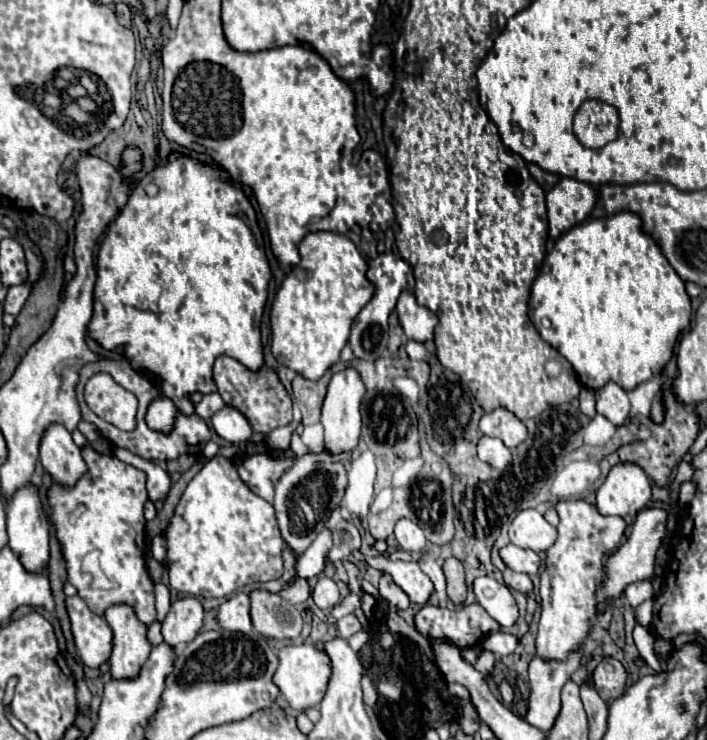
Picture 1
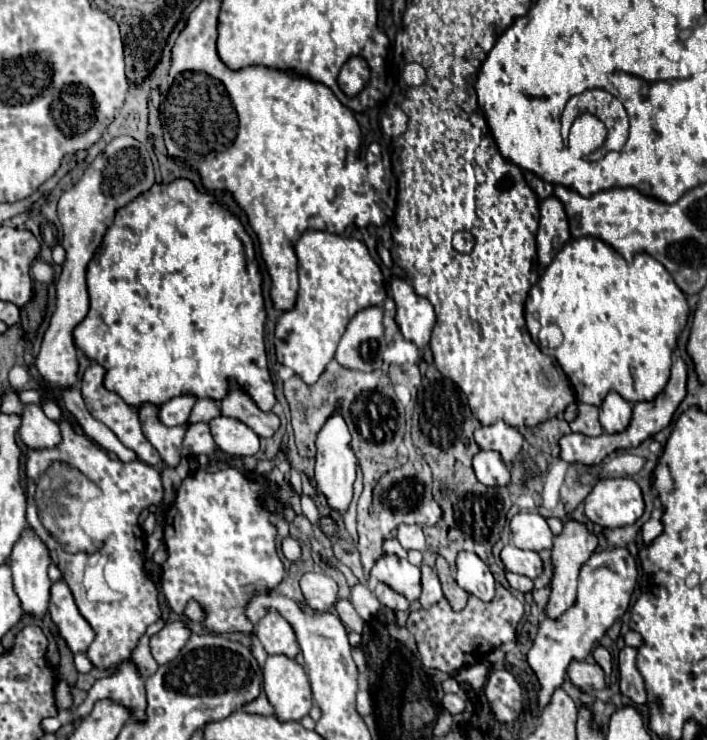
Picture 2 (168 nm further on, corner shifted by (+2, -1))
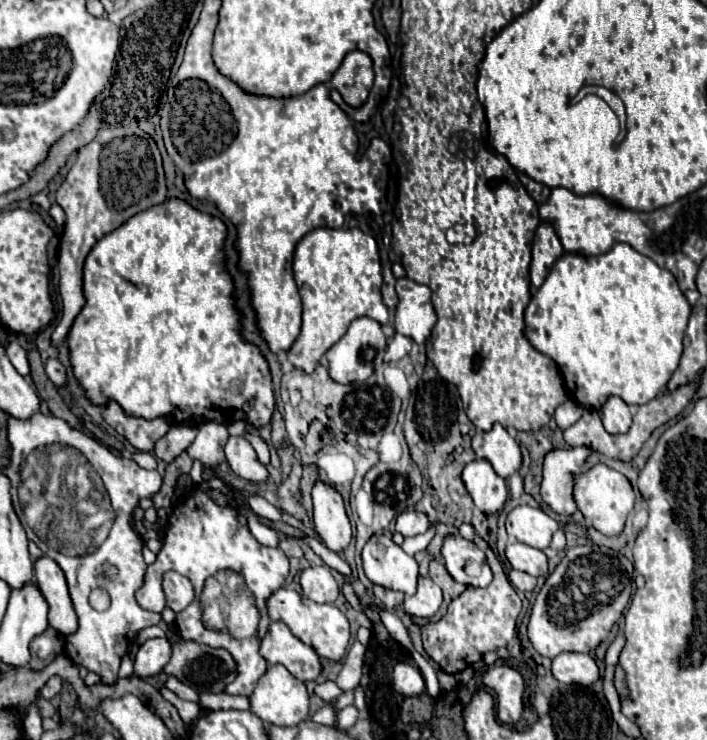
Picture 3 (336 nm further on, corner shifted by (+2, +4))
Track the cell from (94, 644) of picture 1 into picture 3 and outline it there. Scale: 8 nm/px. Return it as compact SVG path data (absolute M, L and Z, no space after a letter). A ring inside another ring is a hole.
M40 558L36 560L34 578L46 602L50 604L50 612L48 612L50 626L64 636L72 636L72 632L76 632L78 628L78 620L76 620L72 600L68 596L68 586L62 568L52 558Z

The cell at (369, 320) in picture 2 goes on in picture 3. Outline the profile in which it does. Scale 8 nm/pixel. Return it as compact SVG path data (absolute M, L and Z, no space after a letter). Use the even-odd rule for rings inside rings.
M362 316L356 318L348 332L326 352L328 358L328 368L330 368L330 376L340 382L340 384L350 384L350 382L362 382L366 380L374 368L378 366L378 362L382 364L382 356L384 356L384 348L386 348L386 338L382 334L382 324Z

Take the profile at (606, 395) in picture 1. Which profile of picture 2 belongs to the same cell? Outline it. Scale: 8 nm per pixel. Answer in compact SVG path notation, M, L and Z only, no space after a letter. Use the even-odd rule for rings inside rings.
M608 393L600 405L600 423L606 433L620 433L628 427L632 417L632 407L618 393Z

